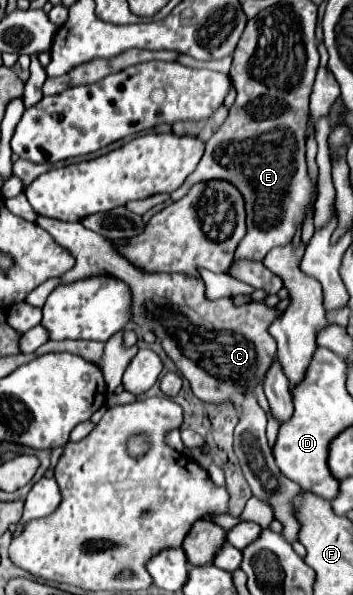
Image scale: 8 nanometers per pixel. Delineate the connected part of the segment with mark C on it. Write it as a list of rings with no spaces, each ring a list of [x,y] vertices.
[[[37,218],[41,228],[45,228],[63,248],[67,248],[77,264],[59,280],[47,280],[37,286],[29,296],[27,304],[43,306],[51,288],[55,284],[67,284],[71,280],[81,280],[95,272],[111,272],[129,284],[133,292],[133,320],[151,328],[161,340],[165,352],[189,380],[193,394],[207,404],[235,402],[247,390],[263,382],[267,370],[275,362],[275,342],[271,340],[269,326],[283,314],[263,302],[249,302],[235,306],[231,298],[209,300],[205,296],[205,282],[189,274],[167,274],[167,272],[143,272],[135,268],[121,252],[117,252],[115,242],[87,230],[81,222],[61,222],[51,218]]]

